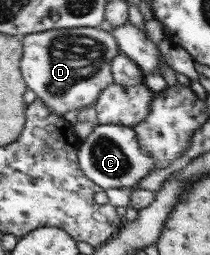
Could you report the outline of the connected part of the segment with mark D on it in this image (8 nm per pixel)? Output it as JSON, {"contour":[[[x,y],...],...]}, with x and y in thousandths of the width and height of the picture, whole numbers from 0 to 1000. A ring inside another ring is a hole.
{"contour":[[[476,106],[286,110],[110,141],[105,165],[105,278],[129,341],[267,447],[305,455],[343,431],[381,435],[419,416],[448,416],[490,361],[548,322],[533,247],[581,208],[567,169],[524,122],[486,118]]]}

